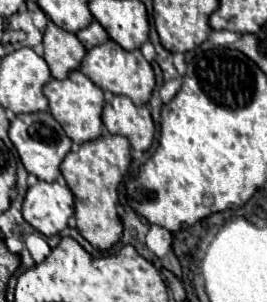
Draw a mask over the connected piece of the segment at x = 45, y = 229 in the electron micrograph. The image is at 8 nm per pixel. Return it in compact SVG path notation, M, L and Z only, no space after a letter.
M37 182L27 190L23 218L41 234L55 236L75 214L73 192L59 182Z

